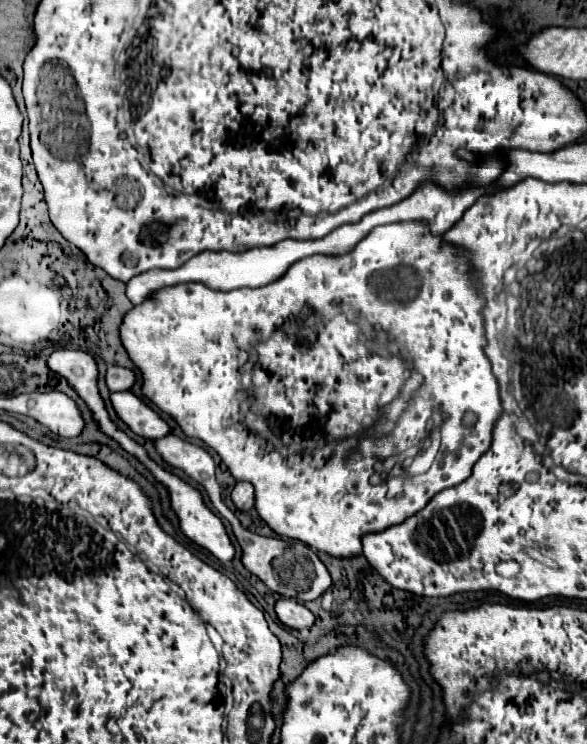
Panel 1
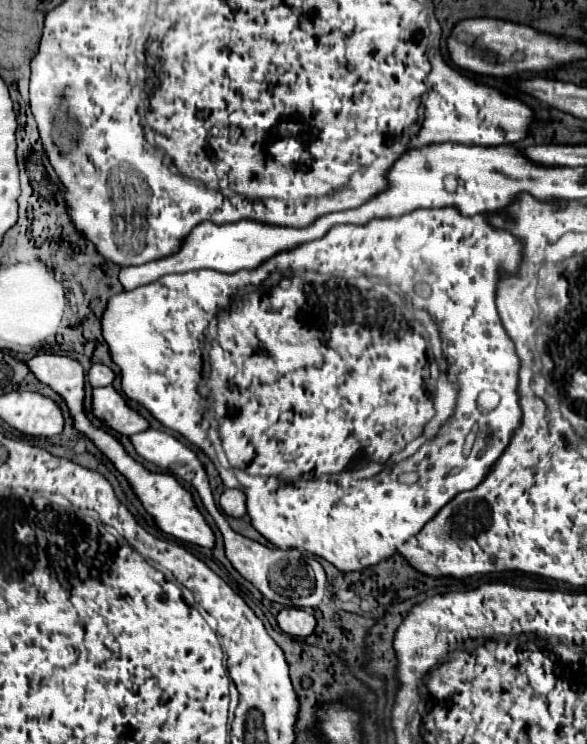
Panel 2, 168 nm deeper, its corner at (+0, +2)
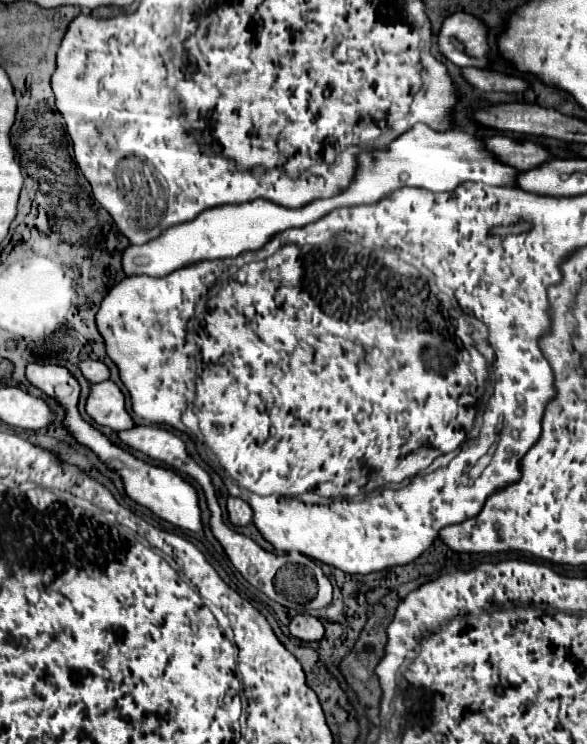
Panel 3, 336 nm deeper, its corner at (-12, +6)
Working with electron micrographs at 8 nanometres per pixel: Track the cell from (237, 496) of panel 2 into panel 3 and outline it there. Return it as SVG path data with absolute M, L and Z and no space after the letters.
M229 498L227 500L227 512L229 512L231 524L235 524L235 526L247 526L253 518L253 510L241 498Z

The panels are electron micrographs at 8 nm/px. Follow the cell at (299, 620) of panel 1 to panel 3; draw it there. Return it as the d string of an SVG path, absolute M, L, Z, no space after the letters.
M299 614L291 620L289 632L291 632L291 636L295 636L303 642L319 642L323 638L325 630L323 630L323 624L315 616Z

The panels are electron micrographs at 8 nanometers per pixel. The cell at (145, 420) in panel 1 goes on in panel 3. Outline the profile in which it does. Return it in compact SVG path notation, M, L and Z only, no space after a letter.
M105 380L99 384L91 384L89 398L85 402L85 412L99 424L107 426L115 432L133 428L133 420L123 408L123 394L115 386L115 382Z

